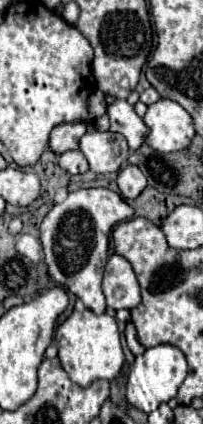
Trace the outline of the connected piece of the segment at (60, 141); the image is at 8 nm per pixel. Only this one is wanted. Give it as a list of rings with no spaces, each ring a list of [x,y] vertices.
[[[62,123],[62,125],[54,127],[54,131],[50,135],[50,149],[56,155],[78,149],[78,141],[86,131],[88,131],[88,125],[84,125],[84,123]]]

